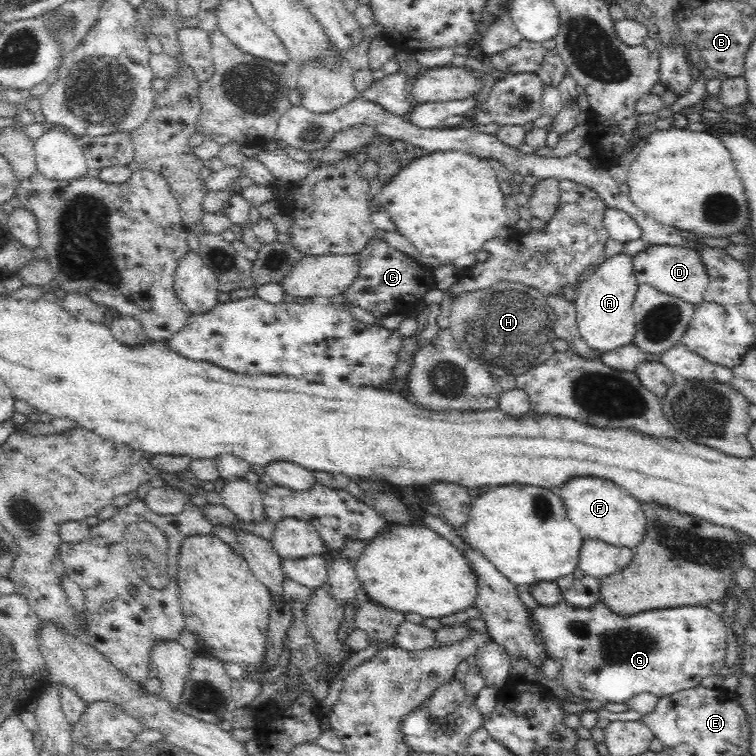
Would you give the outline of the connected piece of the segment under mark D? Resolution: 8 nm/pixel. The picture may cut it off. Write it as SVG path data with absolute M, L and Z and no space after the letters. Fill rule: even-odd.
M648 244L647 247L633 256L633 269L636 280L658 289L670 296L681 298L693 305L704 301L704 289L708 286L708 273L700 255L692 249L672 244Z

